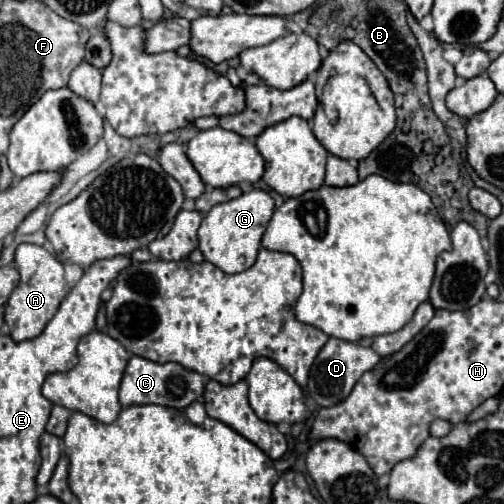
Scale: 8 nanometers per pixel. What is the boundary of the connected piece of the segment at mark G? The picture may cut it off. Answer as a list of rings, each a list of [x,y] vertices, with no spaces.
[[[264,190],[244,192],[242,196],[216,204],[202,220],[198,228],[198,248],[208,262],[218,266],[226,274],[236,274],[250,268],[256,262],[262,234],[274,214],[274,200]]]

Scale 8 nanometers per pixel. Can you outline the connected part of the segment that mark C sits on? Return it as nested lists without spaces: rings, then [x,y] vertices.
[[[132,356],[124,370],[124,378],[120,384],[120,404],[124,408],[128,408],[132,404],[162,404],[162,406],[170,406],[170,408],[186,408],[188,404],[202,398],[204,386],[206,386],[206,382],[198,372],[186,370],[184,366],[180,366],[176,362],[158,364],[158,362],[146,360],[142,356]]]

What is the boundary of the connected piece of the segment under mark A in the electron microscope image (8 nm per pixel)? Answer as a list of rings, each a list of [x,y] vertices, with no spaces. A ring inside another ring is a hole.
[[[20,244],[16,248],[14,264],[16,264],[16,270],[20,272],[20,282],[6,302],[4,318],[8,324],[10,336],[16,342],[22,342],[22,340],[30,340],[30,338],[38,336],[38,332],[42,332],[42,328],[46,328],[46,320],[50,320],[50,316],[54,316],[54,312],[58,310],[58,304],[62,302],[62,298],[66,296],[70,286],[64,278],[64,264],[60,260],[56,260],[44,246]]]

